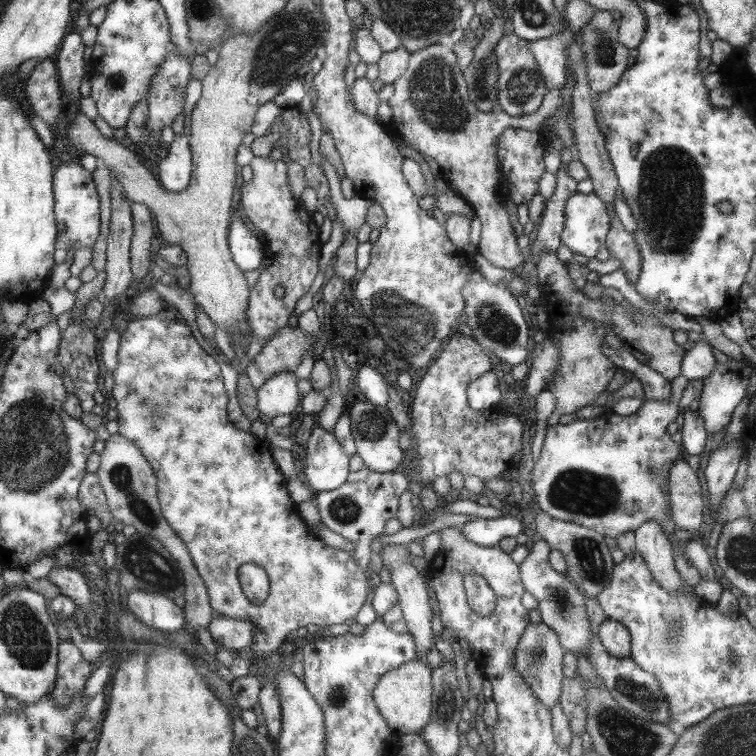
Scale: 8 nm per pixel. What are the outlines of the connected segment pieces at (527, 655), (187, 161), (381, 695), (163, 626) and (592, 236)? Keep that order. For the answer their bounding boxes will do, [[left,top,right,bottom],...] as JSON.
[[516,623,565,708],[157,133,192,193],[374,658,434,736],[123,588,185,632],[560,194,612,258]]

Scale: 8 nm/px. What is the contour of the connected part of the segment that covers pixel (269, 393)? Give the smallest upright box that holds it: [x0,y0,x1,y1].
[257,370,302,419]

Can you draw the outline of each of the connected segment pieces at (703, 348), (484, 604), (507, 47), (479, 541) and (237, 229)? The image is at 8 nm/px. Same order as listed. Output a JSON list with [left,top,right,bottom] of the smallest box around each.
[[682,339,717,381],[463,572,496,617],[494,32,548,118],[460,514,522,547],[228,212,267,272]]

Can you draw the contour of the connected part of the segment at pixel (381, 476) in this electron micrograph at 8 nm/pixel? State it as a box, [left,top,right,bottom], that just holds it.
[314,466,408,570]

